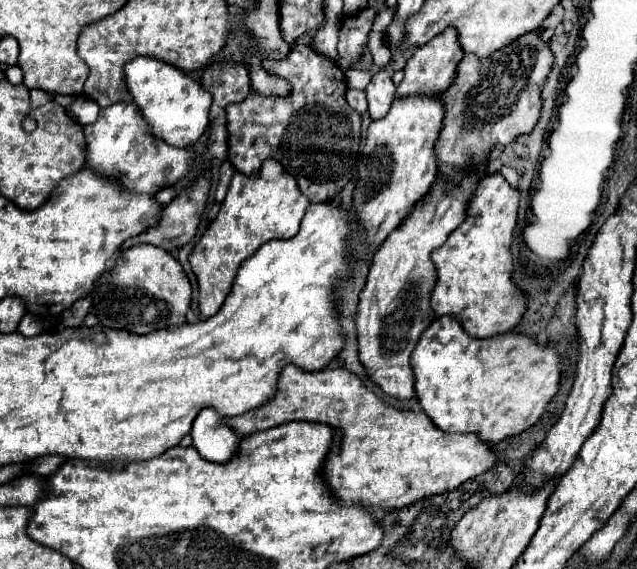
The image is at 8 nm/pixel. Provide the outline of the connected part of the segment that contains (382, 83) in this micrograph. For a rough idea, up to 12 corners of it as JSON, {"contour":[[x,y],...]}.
{"contour":[[387,69],[367,85],[371,119],[387,115],[397,87]]}

